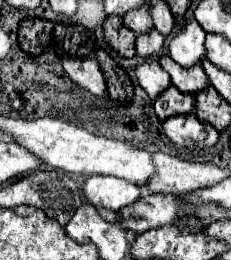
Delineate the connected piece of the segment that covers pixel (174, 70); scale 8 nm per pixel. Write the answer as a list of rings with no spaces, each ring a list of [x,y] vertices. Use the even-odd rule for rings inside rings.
[[[162,56],[162,58],[160,58],[160,66],[170,74],[172,84],[174,84],[180,92],[184,92],[184,94],[196,96],[198,92],[202,92],[202,90],[206,90],[206,88],[210,86],[208,76],[206,76],[206,72],[204,72],[202,68],[184,70],[184,68],[180,68],[180,66],[178,66],[172,58],[168,58],[168,56]]]

